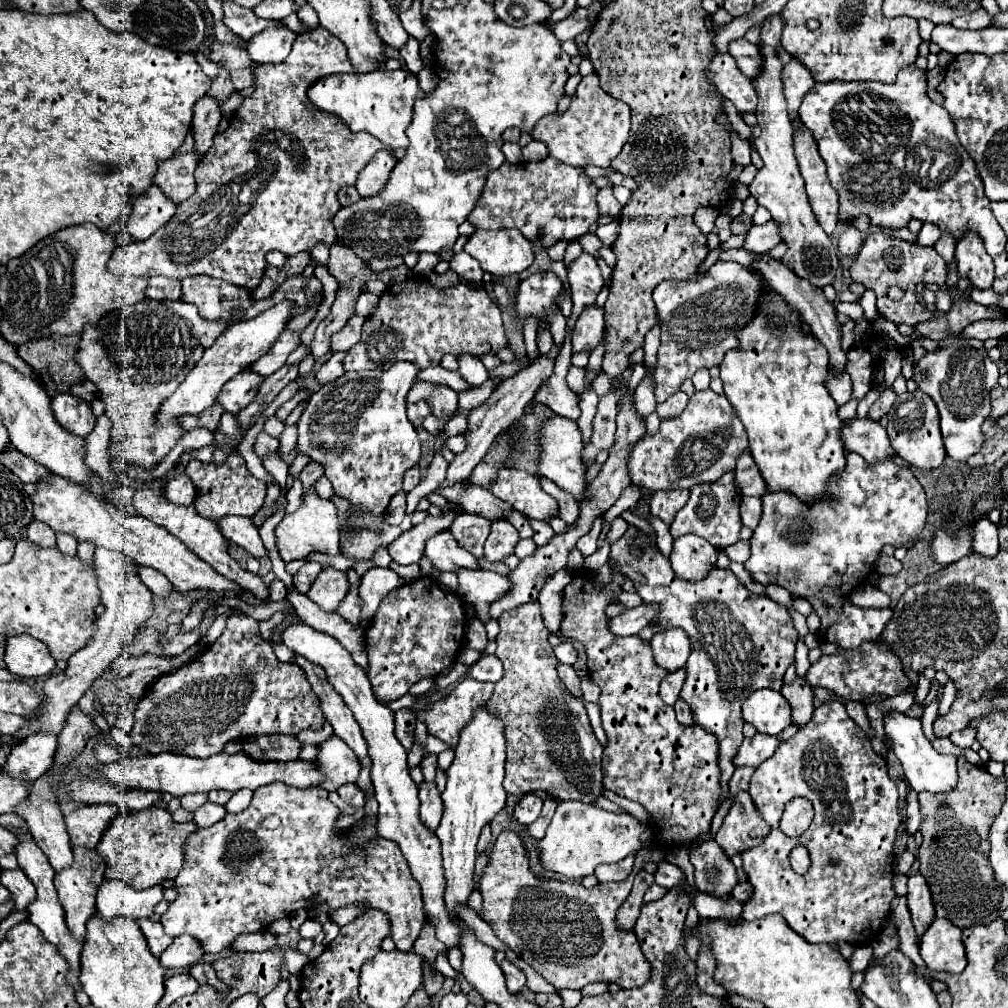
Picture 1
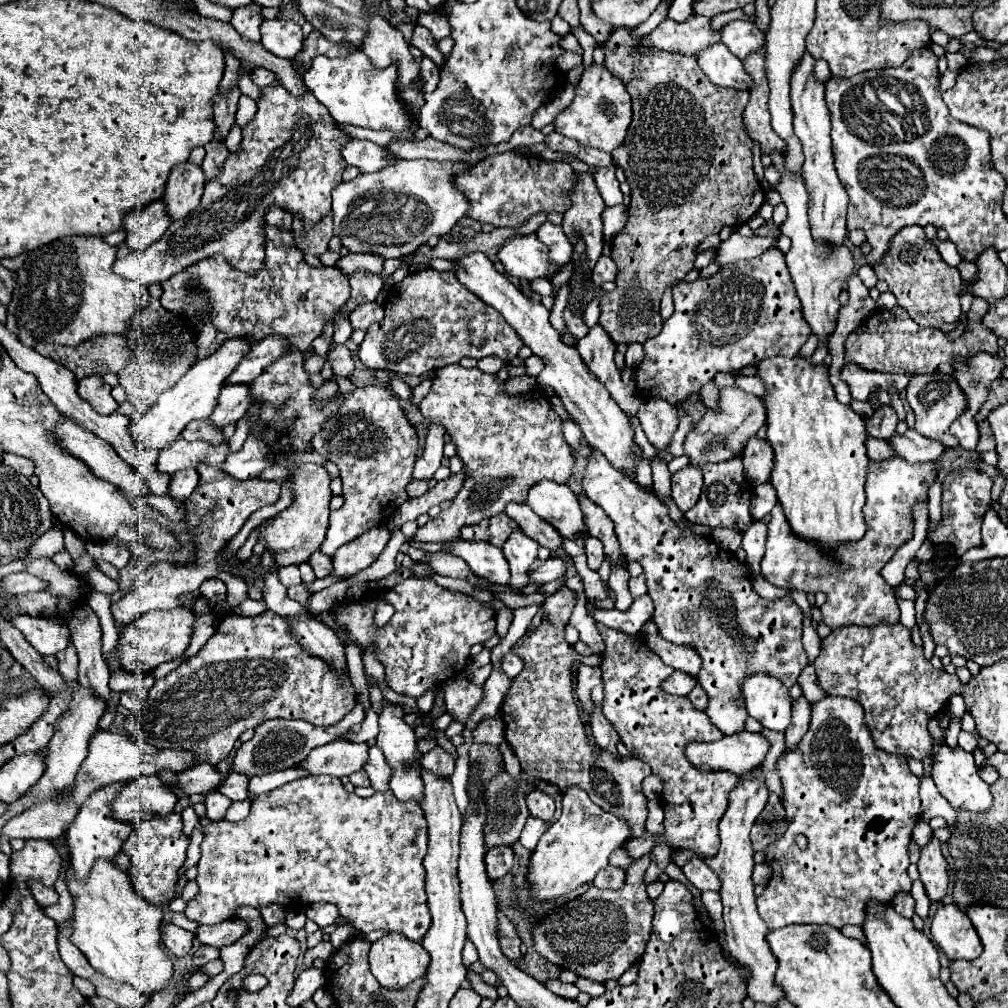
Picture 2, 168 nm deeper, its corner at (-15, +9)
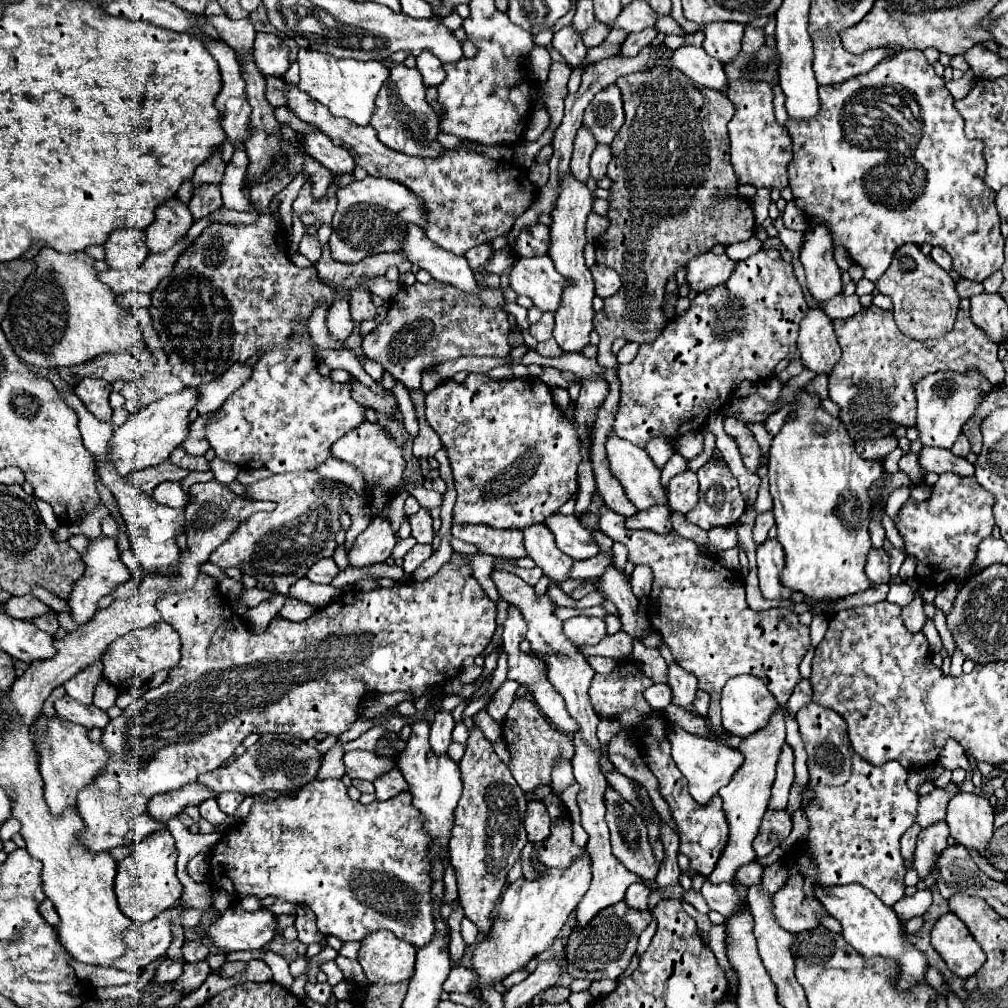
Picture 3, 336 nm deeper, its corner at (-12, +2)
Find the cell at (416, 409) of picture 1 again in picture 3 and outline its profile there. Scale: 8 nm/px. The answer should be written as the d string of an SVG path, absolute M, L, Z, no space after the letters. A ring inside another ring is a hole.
M471 373L463 383L447 379L425 395L425 419L439 435L451 463L457 489L453 523L501 523L489 527L525 529L557 513L577 491L577 463L581 461L577 431L553 403L551 387L539 377L497 381Z

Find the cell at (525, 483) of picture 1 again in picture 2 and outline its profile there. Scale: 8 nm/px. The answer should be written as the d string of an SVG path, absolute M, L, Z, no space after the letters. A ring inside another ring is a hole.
M540 480L530 486L526 504L566 538L574 538L576 532L586 528L578 498L566 484Z

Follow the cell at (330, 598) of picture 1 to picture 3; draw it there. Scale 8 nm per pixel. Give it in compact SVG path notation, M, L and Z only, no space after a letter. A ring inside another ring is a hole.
M373 517L371 525L355 539L353 549L349 551L349 561L353 567L383 563L391 555L395 543L397 539L389 521Z

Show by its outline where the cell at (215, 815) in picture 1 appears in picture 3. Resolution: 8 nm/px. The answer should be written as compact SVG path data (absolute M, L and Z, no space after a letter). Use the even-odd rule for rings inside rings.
M207 799L201 807L199 807L199 813L201 813L201 817L205 819L205 821L209 821L211 825L221 825L223 821L225 821L225 813L217 807L217 801L215 799Z

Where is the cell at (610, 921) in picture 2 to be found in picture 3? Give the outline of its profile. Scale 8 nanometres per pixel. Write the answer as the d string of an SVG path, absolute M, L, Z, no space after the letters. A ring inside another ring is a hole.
M623 901L607 907L585 927L585 931L573 929L567 945L565 945L565 961L567 971L577 979L613 979L617 981L619 975L627 969L631 957L637 951L637 939L641 931L651 923L651 915L647 911L633 911Z

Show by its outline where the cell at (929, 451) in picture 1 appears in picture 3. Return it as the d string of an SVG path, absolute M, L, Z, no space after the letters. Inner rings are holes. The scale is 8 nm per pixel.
M973 367L965 373L957 371L937 371L927 375L915 385L917 393L917 429L921 433L921 441L927 447L941 447L949 449L957 435L961 433L961 427L967 419L973 417L975 409L979 407L983 395L987 395L993 389L993 385L985 379L985 375Z

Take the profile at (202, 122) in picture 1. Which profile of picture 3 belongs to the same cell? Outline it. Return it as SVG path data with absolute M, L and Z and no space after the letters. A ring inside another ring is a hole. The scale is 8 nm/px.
M199 187L189 203L189 211L193 215L193 221L199 221L217 209L221 209L221 193L219 187Z

